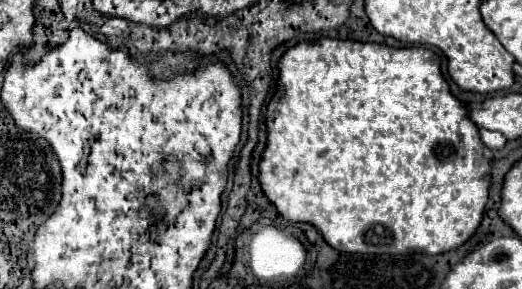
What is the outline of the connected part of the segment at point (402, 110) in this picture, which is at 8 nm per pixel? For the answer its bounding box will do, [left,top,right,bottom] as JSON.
[260,39,490,255]

